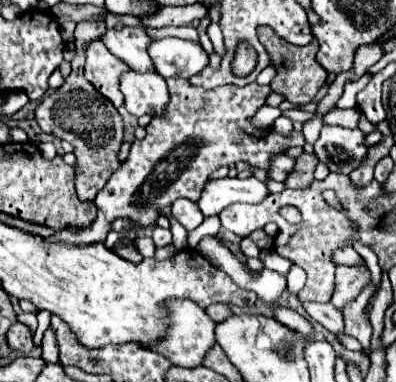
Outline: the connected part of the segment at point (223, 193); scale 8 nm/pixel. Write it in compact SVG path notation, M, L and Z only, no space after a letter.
M226 177L206 183L198 207L204 213L204 217L212 217L218 215L230 203L262 203L266 197L268 187L256 177Z

